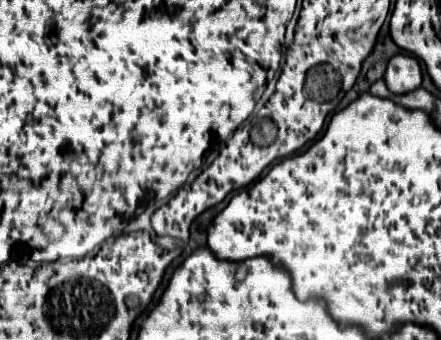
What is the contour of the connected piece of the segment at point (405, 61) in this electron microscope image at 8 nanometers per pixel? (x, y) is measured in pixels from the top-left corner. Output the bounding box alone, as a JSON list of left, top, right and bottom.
[383,55,423,95]

